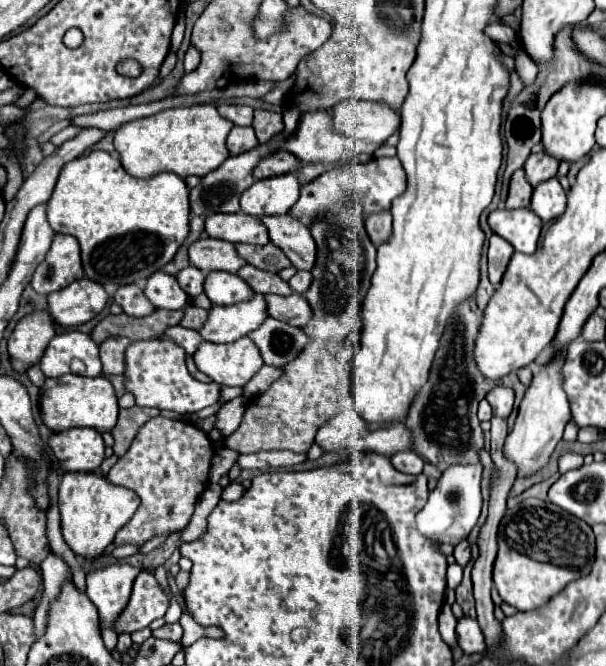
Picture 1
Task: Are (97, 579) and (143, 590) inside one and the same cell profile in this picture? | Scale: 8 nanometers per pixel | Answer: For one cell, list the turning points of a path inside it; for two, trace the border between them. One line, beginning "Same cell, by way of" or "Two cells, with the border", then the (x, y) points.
Two cells, with the border (118, 635), (113, 631), (113, 625), (116, 618), (122, 613), (125, 605), (128, 605), (134, 580), (141, 572), (141, 569)

